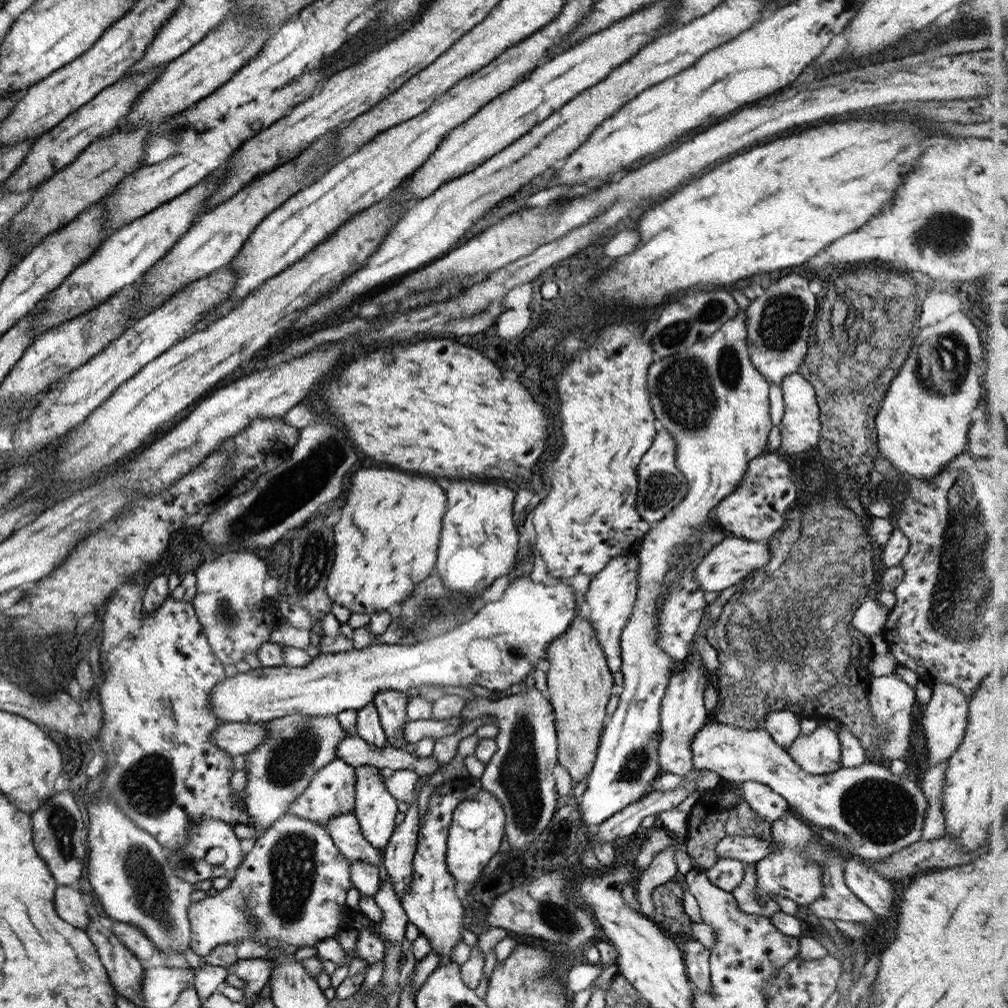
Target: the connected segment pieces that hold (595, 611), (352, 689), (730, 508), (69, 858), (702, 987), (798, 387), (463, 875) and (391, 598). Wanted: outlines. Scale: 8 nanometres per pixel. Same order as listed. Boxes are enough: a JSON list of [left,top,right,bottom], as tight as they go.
[[585,551,638,673],[211,577,577,722],[712,452,797,541],[30,790,86,886],[674,937,710,993],[778,373,820,455],[445,788,504,884],[326,468,445,615]]

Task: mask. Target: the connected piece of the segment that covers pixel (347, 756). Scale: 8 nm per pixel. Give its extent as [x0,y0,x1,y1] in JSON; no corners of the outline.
[336,734,444,776]

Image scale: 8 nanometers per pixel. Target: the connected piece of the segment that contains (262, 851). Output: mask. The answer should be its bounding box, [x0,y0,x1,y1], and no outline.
[187,814,352,957]

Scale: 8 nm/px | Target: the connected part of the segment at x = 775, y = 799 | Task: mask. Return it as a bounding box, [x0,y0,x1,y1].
[736,781,790,824]

